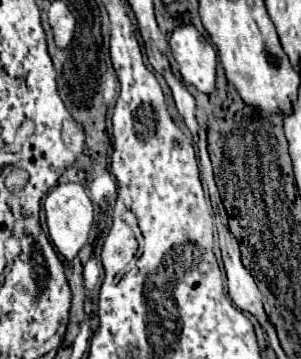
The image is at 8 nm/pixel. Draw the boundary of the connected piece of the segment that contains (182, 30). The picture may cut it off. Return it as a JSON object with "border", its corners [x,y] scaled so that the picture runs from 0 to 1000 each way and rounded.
{"border":[[[638,67],[598,72],[571,89],[565,139],[598,178],[611,228],[651,240],[678,262],[711,256],[718,139]]]}

